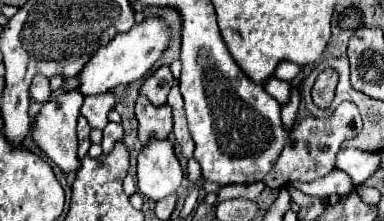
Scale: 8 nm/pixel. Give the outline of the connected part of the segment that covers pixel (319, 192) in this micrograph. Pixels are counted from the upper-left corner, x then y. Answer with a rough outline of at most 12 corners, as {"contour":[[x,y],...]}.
{"contour":[[333,170],[321,182],[291,182],[291,188],[309,196],[345,194],[353,188],[349,176]]}

